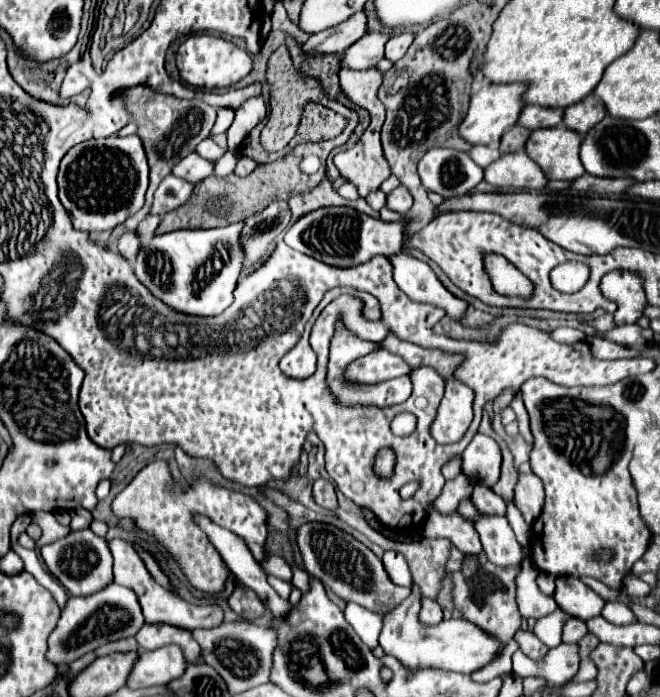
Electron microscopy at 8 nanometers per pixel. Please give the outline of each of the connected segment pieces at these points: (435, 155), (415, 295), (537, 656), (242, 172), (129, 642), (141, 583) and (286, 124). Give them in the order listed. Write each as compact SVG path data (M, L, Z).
M433 148L417 164L421 184L427 192L437 192L443 198L457 198L467 194L483 180L479 168L467 152Z
M395 254L389 258L393 262L393 278L397 286L415 302L425 302L439 306L449 318L461 322L467 316L469 304L453 296L435 276L427 262L421 262L407 254Z
M517 630L515 632L515 642L519 644L519 650L525 654L525 656L529 656L531 660L535 660L535 662L541 662L547 652L549 652L549 648L531 632L531 630Z
M242 157L234 170L235 175L239 177L245 177L249 175L255 168L257 168L258 164L255 160L251 158Z
M123 638L123 640L117 640L117 642L109 642L105 646L99 646L95 650L95 656L107 656L107 654L113 654L113 652L135 652L139 648L137 640L135 638Z
M113 538L109 540L109 550L115 558L113 564L113 574L115 574L115 582L127 588L133 588L139 594L139 604L143 606L143 614L145 620L149 624L171 624L171 626L179 626L185 630L195 630L195 628L215 628L223 622L223 608L217 602L203 602L203 604L189 604L183 598L175 596L173 592L165 590L163 586L159 586L151 574L147 572L143 560L139 558L139 554L133 550L133 546L129 542L125 542L123 538Z
M285 46L277 48L267 64L267 84L271 90L271 98L269 98L269 122L265 124L263 132L261 132L261 144L265 148L285 148L289 144L289 140L295 136L301 114L305 104L309 102L317 102L317 104L325 104L327 96L323 94L319 82L315 78L303 78L299 72L295 72L293 62L289 58L289 52Z

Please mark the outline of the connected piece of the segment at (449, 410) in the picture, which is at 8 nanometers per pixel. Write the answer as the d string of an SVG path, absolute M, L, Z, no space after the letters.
M435 350L435 354L443 358L443 366L433 366L433 368L437 368L447 378L447 388L439 404L437 416L431 424L431 436L439 444L453 444L457 438L465 434L467 426L471 424L471 418L473 418L471 390L461 382L453 380L453 370L461 362L461 356L443 354L439 350Z

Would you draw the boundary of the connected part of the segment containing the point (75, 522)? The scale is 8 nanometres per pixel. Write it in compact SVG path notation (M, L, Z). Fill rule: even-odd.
M79 508L79 510L71 510L70 515L72 531L81 530L81 528L89 528L89 524L91 524L91 520L93 520L91 512L83 510L83 508Z

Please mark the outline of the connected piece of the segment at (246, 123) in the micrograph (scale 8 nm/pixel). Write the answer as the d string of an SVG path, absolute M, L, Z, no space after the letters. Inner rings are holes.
M255 98L255 100L247 100L247 104L243 104L239 110L235 110L235 120L229 126L227 134L227 148L235 150L239 146L239 142L243 142L243 138L265 118L265 102L263 98Z

